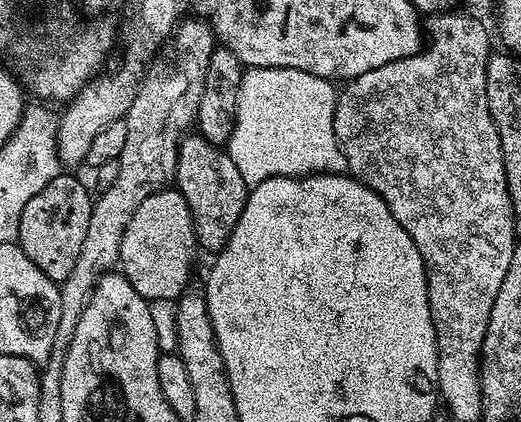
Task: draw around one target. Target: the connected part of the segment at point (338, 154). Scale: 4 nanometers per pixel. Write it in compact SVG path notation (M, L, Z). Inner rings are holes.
M247 68L238 88L234 130L228 142L232 163L236 163L246 186L253 187L273 177L309 177L311 173L345 174L344 151L340 151L334 130L338 95L335 82L299 69Z

